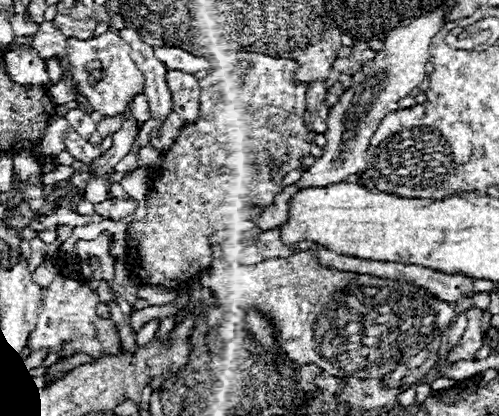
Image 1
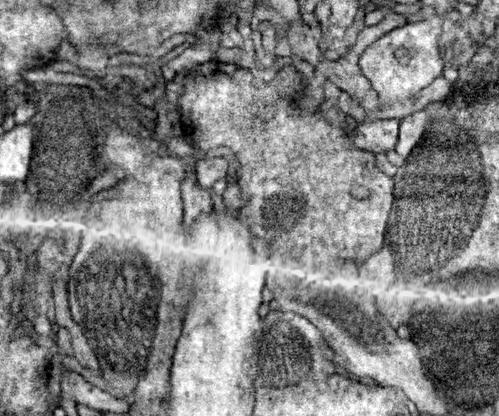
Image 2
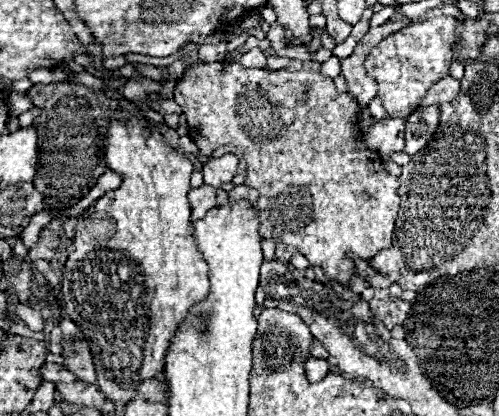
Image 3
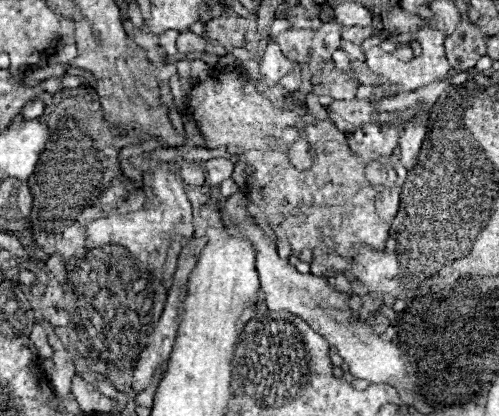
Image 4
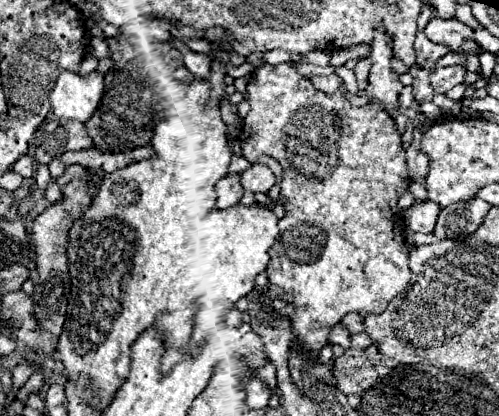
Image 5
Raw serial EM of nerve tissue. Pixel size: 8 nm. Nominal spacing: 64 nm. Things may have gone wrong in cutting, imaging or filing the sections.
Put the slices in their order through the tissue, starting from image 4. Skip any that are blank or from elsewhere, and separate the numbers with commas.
4, 1, 2, 3, 5

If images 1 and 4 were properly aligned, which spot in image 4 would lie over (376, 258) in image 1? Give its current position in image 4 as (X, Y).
(180, 313)

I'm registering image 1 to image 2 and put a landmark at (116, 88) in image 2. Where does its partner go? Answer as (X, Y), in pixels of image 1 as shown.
(159, 355)

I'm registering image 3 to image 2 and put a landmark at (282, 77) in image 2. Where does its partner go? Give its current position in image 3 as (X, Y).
(288, 77)

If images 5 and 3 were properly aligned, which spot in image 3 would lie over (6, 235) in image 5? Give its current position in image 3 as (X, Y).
(9, 315)

